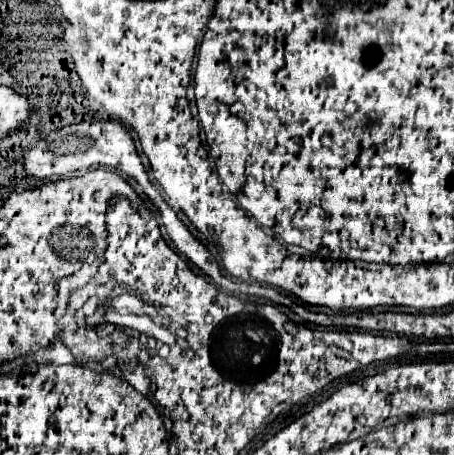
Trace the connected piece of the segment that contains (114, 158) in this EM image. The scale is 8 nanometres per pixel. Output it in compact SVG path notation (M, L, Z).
M91 121L65 126L61 130L53 130L51 134L43 136L33 148L23 152L23 168L27 174L35 178L51 178L55 176L67 176L69 172L89 168L89 166L109 166L119 168L127 176L135 178L137 182L147 178L147 172L143 168L143 162L135 150L135 142L129 136L127 128L117 124L117 121Z

